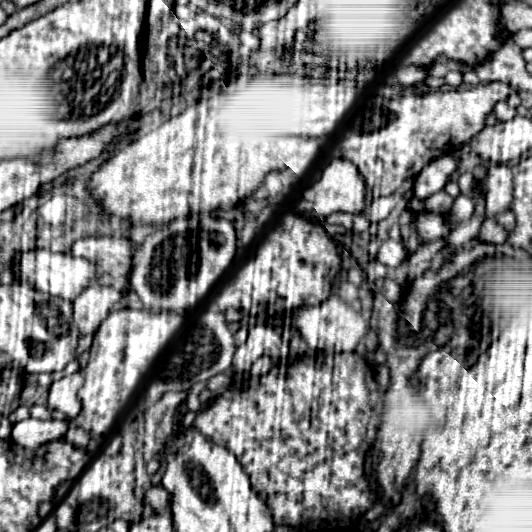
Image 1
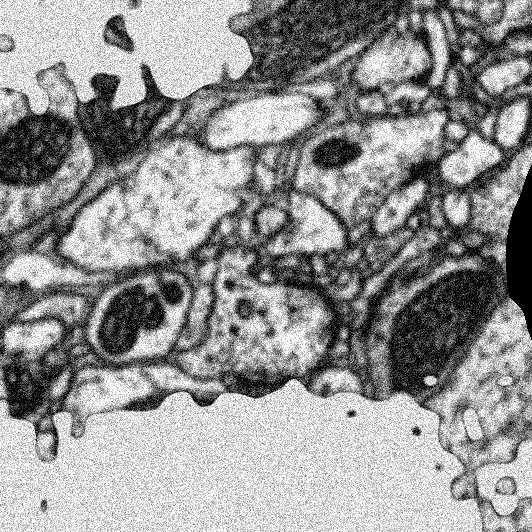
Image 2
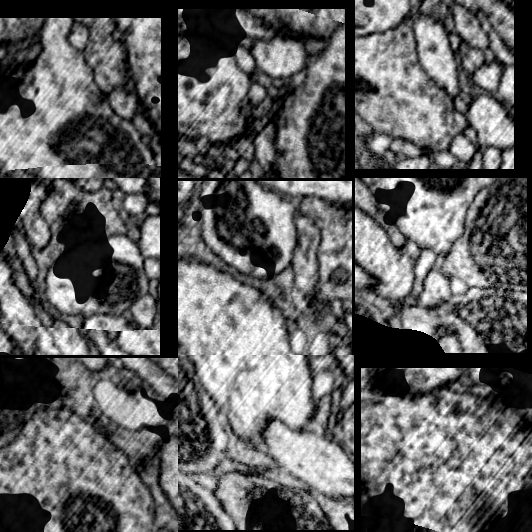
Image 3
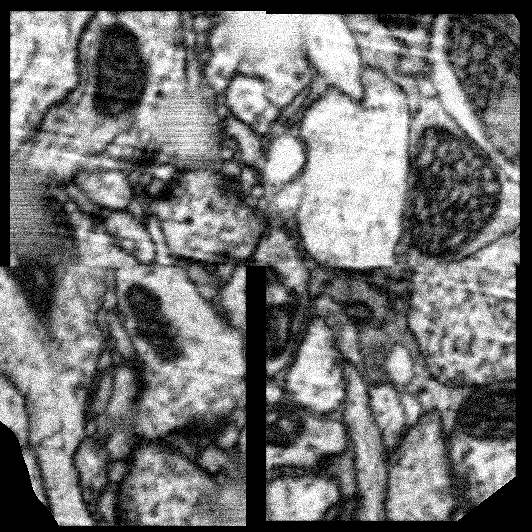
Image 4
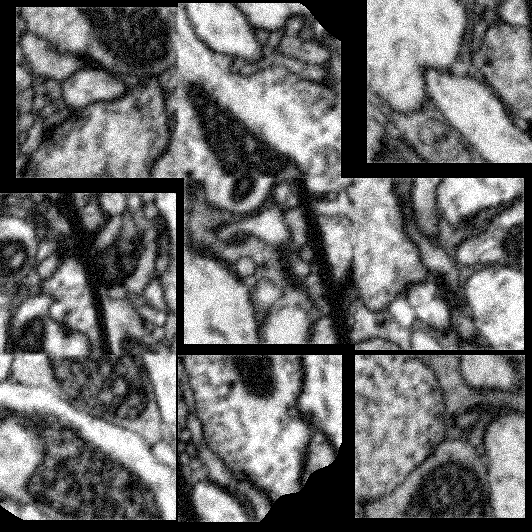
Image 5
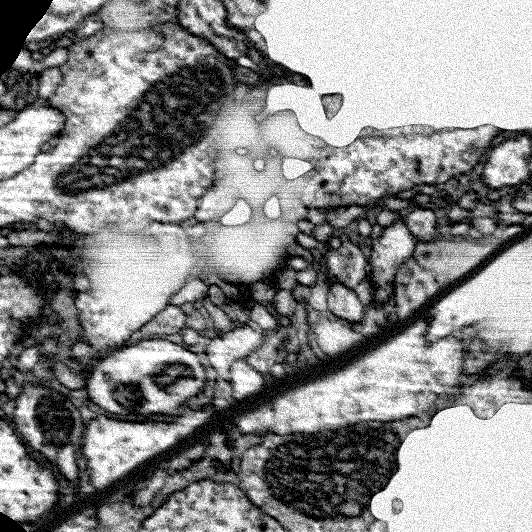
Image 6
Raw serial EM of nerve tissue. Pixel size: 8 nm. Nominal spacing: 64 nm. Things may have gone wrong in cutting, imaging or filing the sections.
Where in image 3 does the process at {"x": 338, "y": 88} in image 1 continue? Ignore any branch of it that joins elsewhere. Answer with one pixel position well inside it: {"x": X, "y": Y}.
{"x": 322, "y": 462}

